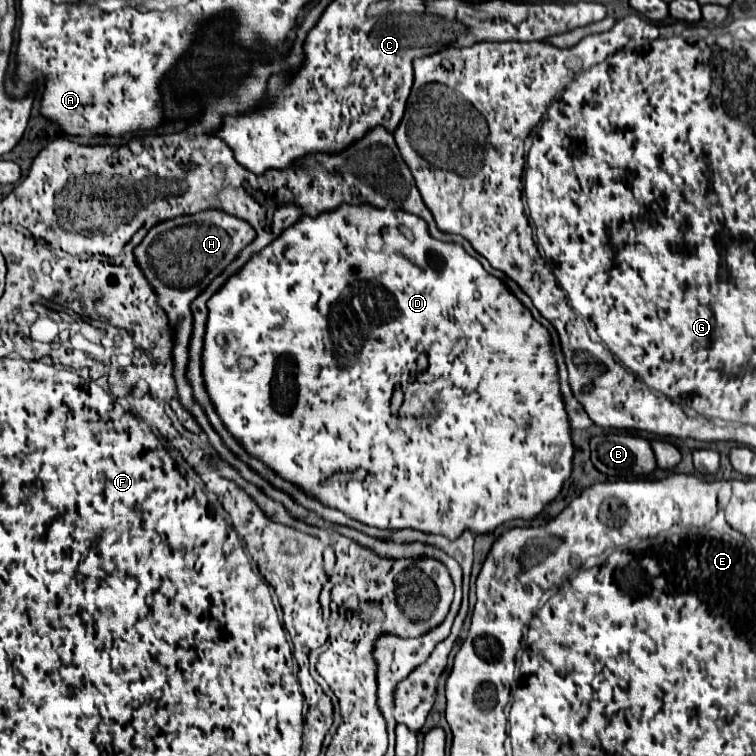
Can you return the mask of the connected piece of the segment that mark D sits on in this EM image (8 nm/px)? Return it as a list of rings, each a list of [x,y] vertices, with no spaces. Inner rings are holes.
[[[342,204],[342,208],[322,212],[314,218],[304,214],[294,226],[286,228],[278,240],[252,254],[252,258],[224,282],[206,306],[208,320],[202,348],[202,378],[214,410],[232,438],[280,478],[300,486],[306,496],[344,512],[352,520],[382,530],[414,528],[424,534],[440,534],[448,540],[458,540],[466,530],[480,536],[508,520],[534,520],[540,516],[562,492],[564,482],[572,474],[576,448],[558,384],[558,366],[548,330],[534,320],[530,310],[518,302],[510,288],[500,278],[490,276],[482,264],[462,248],[462,244],[448,244],[432,238],[426,222],[410,212],[374,208],[372,204]],[[422,352],[428,356],[428,368],[410,382],[410,374],[416,370],[416,358]],[[244,356],[254,360],[250,370],[240,368],[240,358]],[[398,384],[404,390],[404,402],[398,416],[394,416],[390,410],[390,396]],[[356,468],[366,468],[368,474],[350,482],[332,478],[336,472],[352,472]]]

